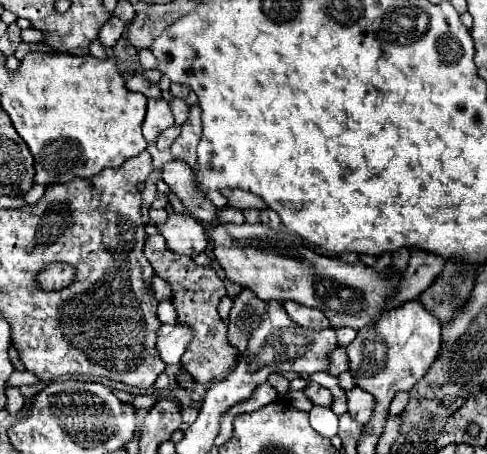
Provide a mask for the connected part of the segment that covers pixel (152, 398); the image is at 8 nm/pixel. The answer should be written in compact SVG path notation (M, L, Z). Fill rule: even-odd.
M139 394L139 396L135 396L135 400L128 403L133 404L135 408L153 408L155 402L157 402L155 394Z

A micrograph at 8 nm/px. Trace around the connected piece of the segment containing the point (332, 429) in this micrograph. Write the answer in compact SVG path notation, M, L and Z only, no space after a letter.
M315 404L309 410L309 422L311 422L313 430L317 430L319 434L323 434L327 438L333 438L337 434L337 416L327 406L317 406Z

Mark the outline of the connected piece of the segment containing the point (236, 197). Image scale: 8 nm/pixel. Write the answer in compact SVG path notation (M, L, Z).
M223 190L223 194L229 200L229 206L239 208L239 210L247 210L247 208L255 208L255 210L263 210L265 202L261 198L257 198L255 194L249 194L245 190Z

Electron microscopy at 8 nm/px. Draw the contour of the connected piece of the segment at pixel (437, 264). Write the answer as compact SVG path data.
M413 248L409 266L403 274L403 280L401 280L401 286L399 286L397 294L389 302L389 308L419 298L421 292L427 290L429 284L441 274L443 266L445 266L445 260L439 254Z

